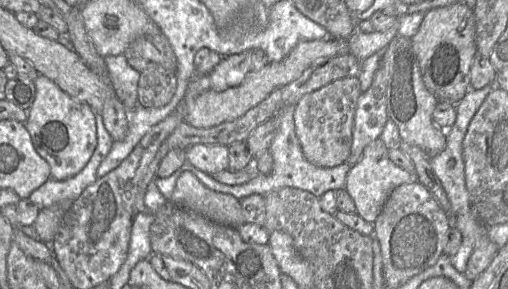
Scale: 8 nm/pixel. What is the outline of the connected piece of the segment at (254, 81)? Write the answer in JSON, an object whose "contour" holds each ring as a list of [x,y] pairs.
{"contour":[[[327,37],[322,40],[300,40],[283,60],[269,63],[264,68],[249,73],[239,85],[222,91],[203,92],[187,108],[185,121],[198,128],[207,128],[234,120],[257,106],[276,88],[298,79],[315,60],[347,53],[347,39]]]}

